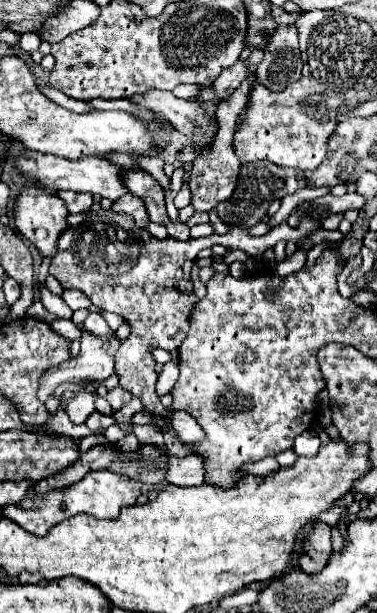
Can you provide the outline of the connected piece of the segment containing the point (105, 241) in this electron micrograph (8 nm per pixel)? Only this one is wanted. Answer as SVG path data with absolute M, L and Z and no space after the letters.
M99 209L91 213L81 225L69 227L61 233L57 241L57 253L51 259L49 273L61 283L61 287L65 289L73 287L83 291L95 307L99 307L101 311L117 313L131 325L131 337L125 339L121 349L117 351L115 371L119 373L119 385L129 389L133 395L141 397L149 413L165 417L183 443L197 443L207 437L205 431L199 427L199 423L189 413L169 411L159 401L155 393L155 381L157 381L155 359L147 351L151 343L167 351L177 351L189 331L187 315L197 299L193 293L185 295L177 289L175 271L181 269L187 259L193 261L203 247L211 247L215 243L249 251L253 257L261 257L267 249L271 249L281 239L299 243L303 237L309 239L319 229L323 229L321 221L303 217L297 227L289 227L287 223L281 223L279 227L275 227L273 231L263 236L250 235L234 226L223 235L212 234L203 239L177 241L173 237L155 239L147 229L139 229L137 225L133 225L131 217Z

